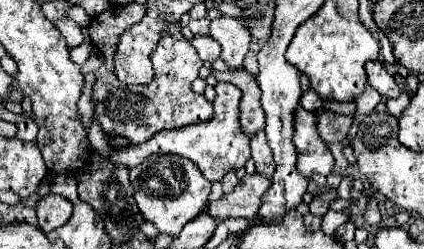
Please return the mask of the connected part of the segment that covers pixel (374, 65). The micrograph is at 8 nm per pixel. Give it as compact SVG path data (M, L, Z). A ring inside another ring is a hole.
M381 59L365 63L365 69L367 69L367 81L369 81L369 85L375 87L385 99L399 97L401 89L399 89L399 85L395 83L393 75L387 73L387 69L385 69L385 65L383 65Z

